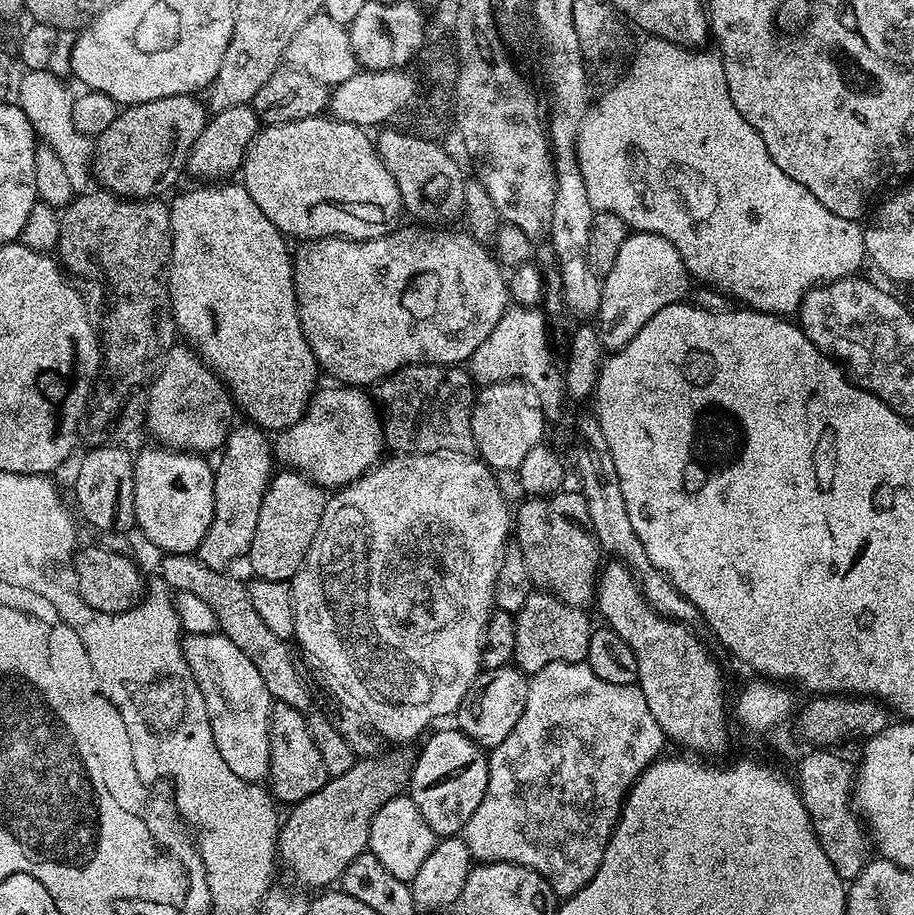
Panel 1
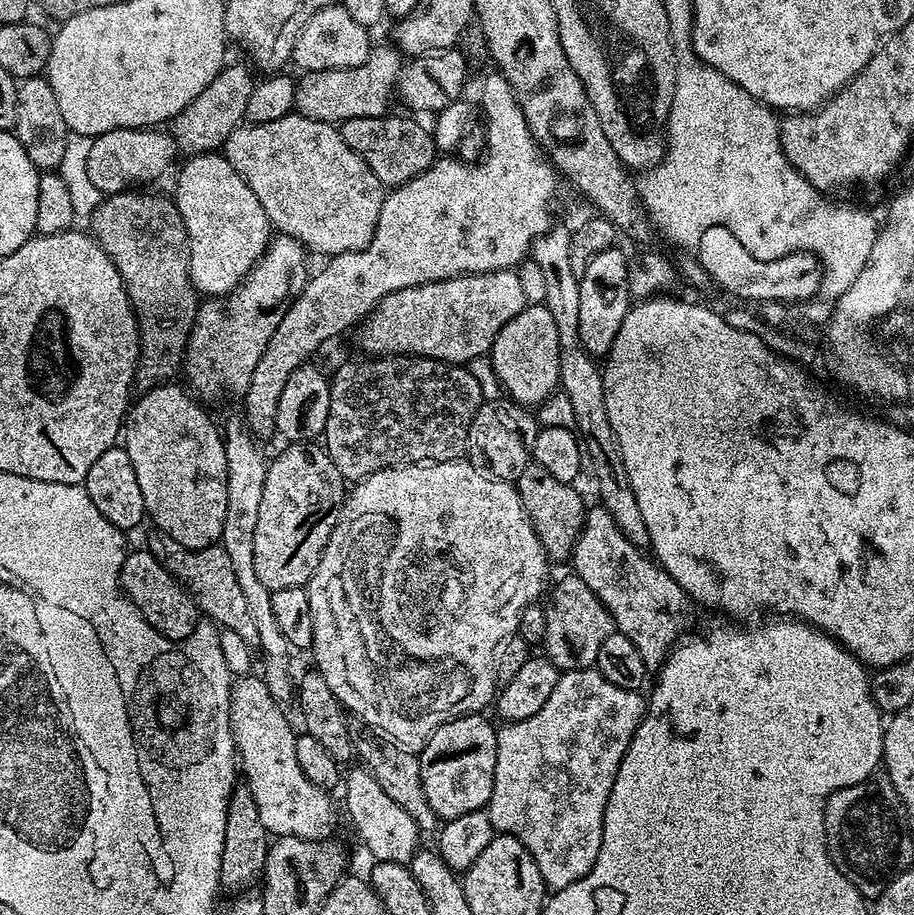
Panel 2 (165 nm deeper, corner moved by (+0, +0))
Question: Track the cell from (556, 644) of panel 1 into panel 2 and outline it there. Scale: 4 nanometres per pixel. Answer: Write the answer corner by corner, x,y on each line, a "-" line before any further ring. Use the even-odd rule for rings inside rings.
575,574
564,576
547,593
548,604
543,605
546,618
546,634
542,652
545,657
559,670
579,672
588,670
595,665
598,650
606,638
614,631
612,616
602,606
600,599

